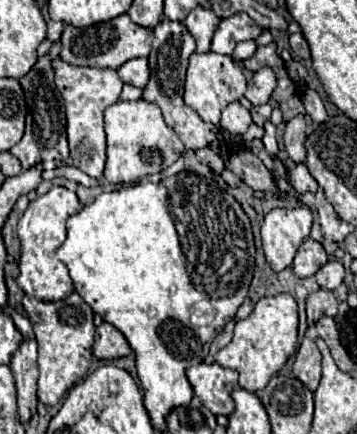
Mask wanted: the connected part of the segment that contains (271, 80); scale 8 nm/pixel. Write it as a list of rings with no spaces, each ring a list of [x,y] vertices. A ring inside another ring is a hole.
[[[262,68],[248,82],[248,90],[244,96],[252,102],[252,106],[260,106],[260,104],[266,104],[270,100],[274,86],[276,86],[274,72],[270,68]]]

